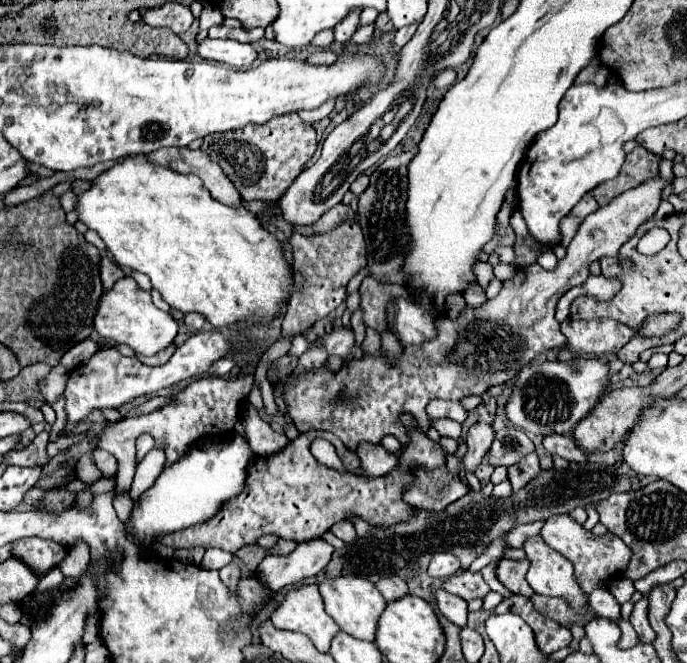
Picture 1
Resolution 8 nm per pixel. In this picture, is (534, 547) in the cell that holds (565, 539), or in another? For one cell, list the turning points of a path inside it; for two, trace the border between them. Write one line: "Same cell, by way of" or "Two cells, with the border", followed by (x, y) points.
Two cells, with the border (540, 535), (548, 544), (548, 547), (556, 550), (573, 563), (575, 580), (587, 598)

